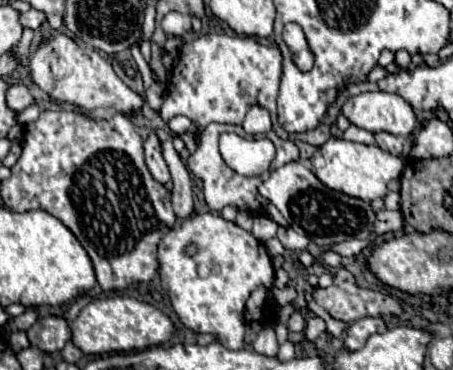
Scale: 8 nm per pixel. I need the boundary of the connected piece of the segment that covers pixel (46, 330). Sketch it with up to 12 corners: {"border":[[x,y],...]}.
{"border":[[62,316],[38,318],[28,328],[32,348],[58,352],[72,338]]}

